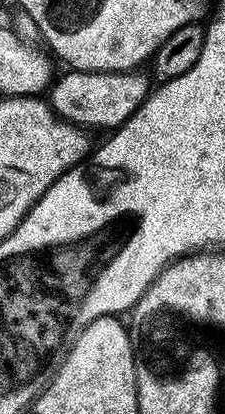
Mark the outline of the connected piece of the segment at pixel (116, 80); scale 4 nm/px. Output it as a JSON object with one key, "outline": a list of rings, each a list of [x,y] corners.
{"outline":[[[68,69],[63,73],[51,83],[49,105],[64,122],[71,122],[88,132],[118,130],[125,120],[129,120],[129,116],[133,116],[133,112],[137,112],[139,105],[153,89],[152,75],[147,72],[85,72]]]}

